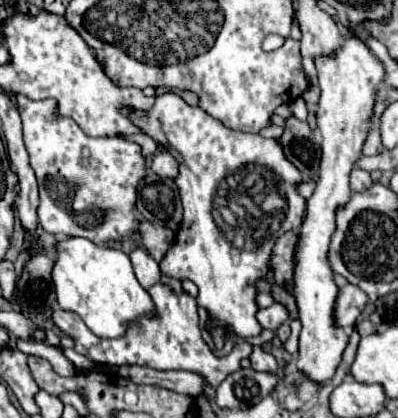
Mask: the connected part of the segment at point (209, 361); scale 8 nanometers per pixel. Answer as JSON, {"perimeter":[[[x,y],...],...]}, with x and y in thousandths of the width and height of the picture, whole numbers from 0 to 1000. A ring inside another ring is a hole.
{"perimeter":[[[387,679],[372,689],[372,703],[392,732],[392,756],[387,761],[352,761],[347,770],[327,775],[322,794],[307,809],[286,813],[261,813],[236,804],[196,756],[181,746],[156,746],[151,737],[136,742],[131,770],[171,799],[191,828],[186,837],[216,856],[226,856],[241,871],[347,871],[347,876],[372,876],[387,885],[467,885],[467,890],[492,890],[513,904],[513,914],[533,928],[543,928],[573,895],[593,890],[603,880],[603,861],[623,856],[633,842],[633,828],[623,818],[598,818],[583,842],[563,856],[543,856],[528,833],[508,813],[508,789],[497,780],[497,732],[492,713],[472,703],[437,703],[422,684],[412,679]]]}

